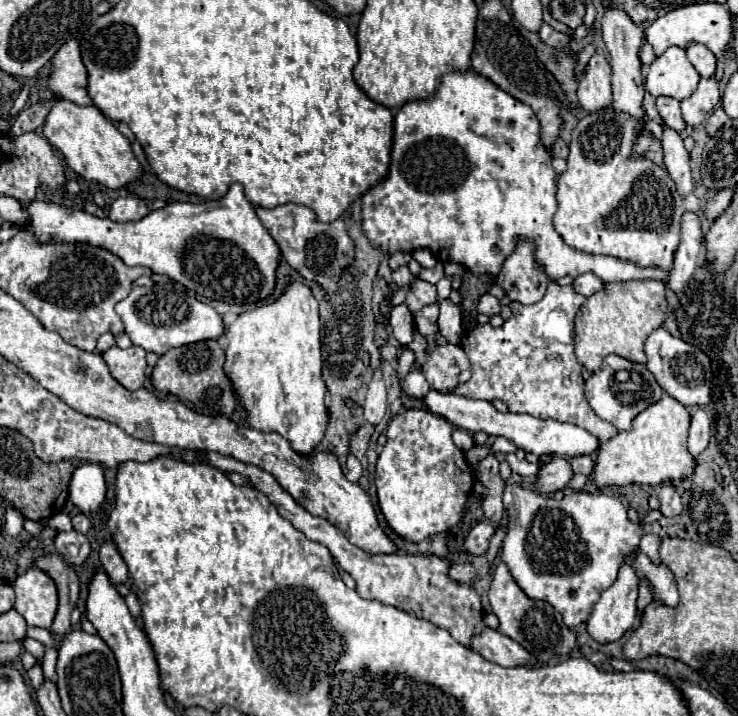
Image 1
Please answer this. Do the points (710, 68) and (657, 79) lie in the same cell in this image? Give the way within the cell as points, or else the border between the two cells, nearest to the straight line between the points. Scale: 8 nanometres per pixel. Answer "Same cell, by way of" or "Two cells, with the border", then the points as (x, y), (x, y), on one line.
Two cells, with the border (685, 49), (688, 60), (696, 69), (696, 72), (700, 74), (701, 78)

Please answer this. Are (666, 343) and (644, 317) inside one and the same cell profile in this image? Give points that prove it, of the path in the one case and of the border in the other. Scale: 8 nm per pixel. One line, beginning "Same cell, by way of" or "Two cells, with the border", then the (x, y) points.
Two cells, with the border (645, 364), (647, 362), (647, 356), (644, 352), (646, 338), (656, 328), (663, 326)

